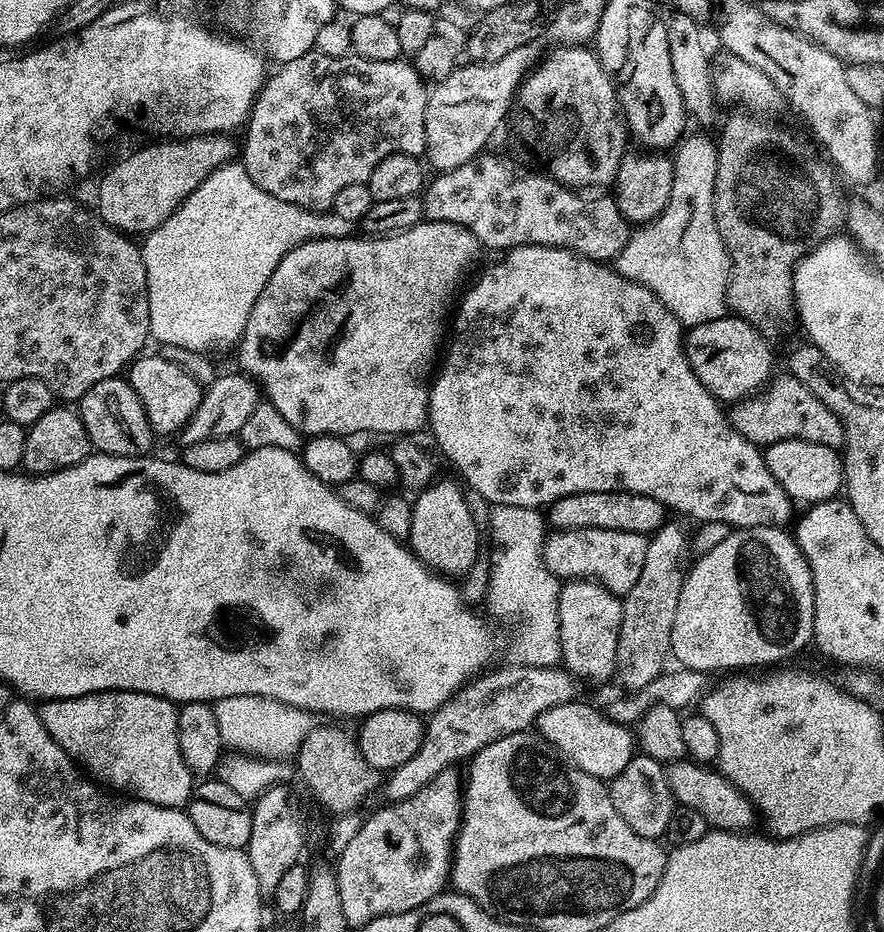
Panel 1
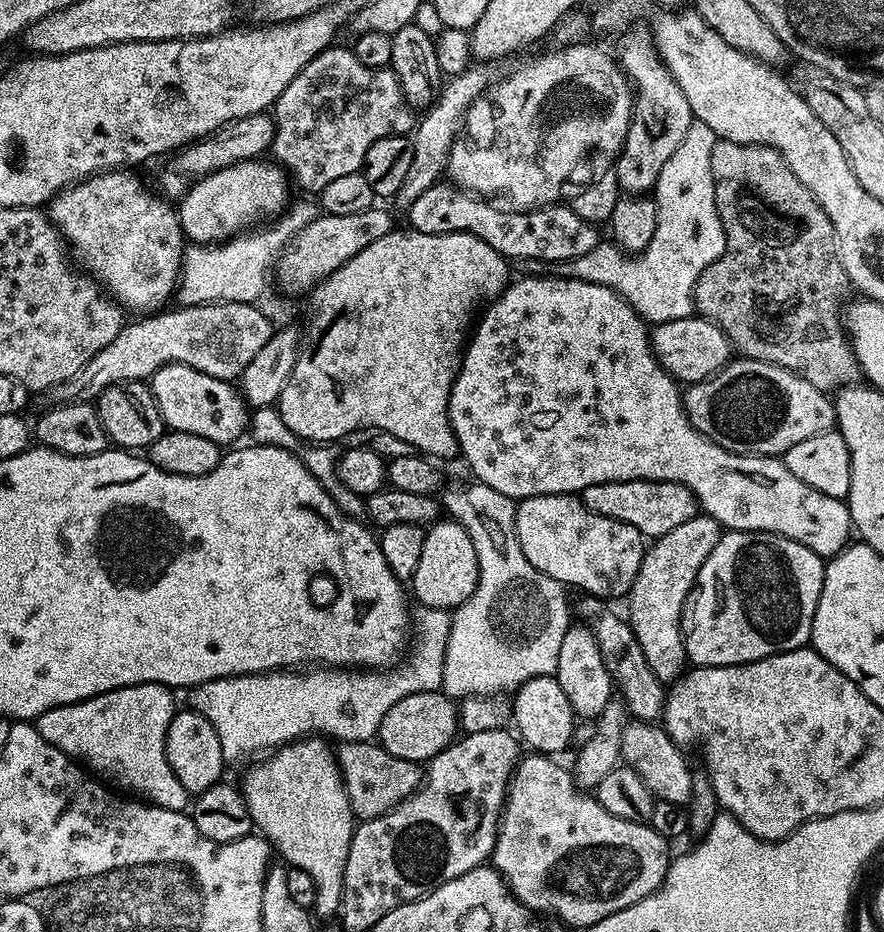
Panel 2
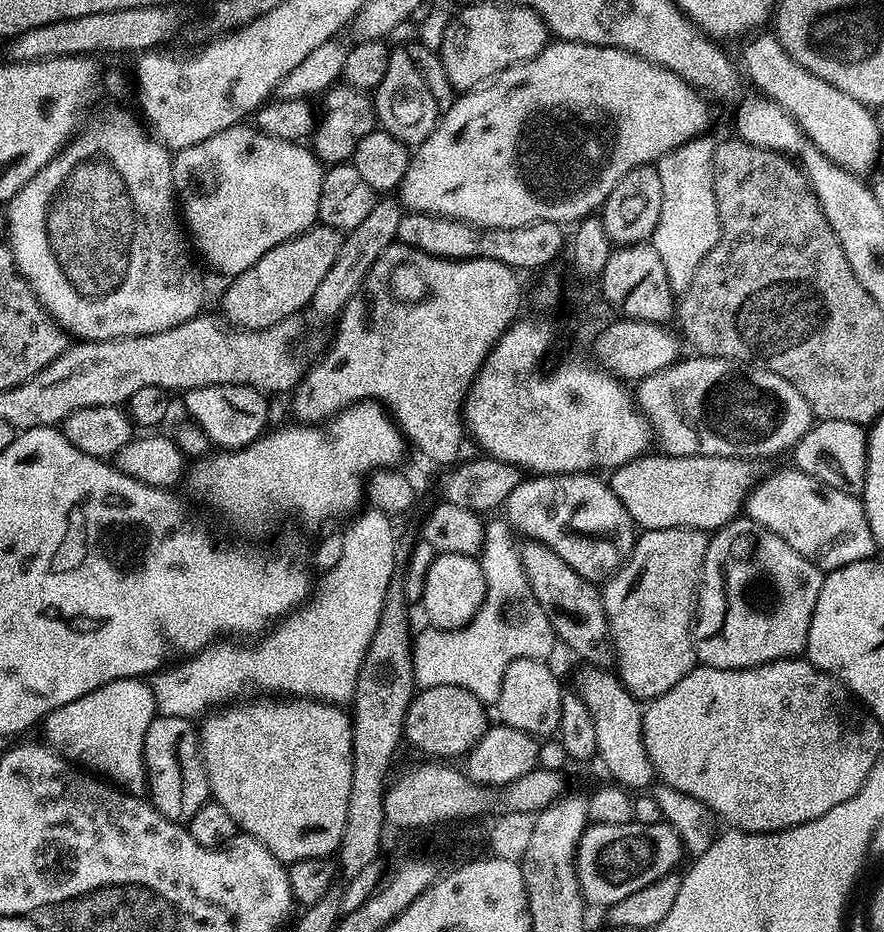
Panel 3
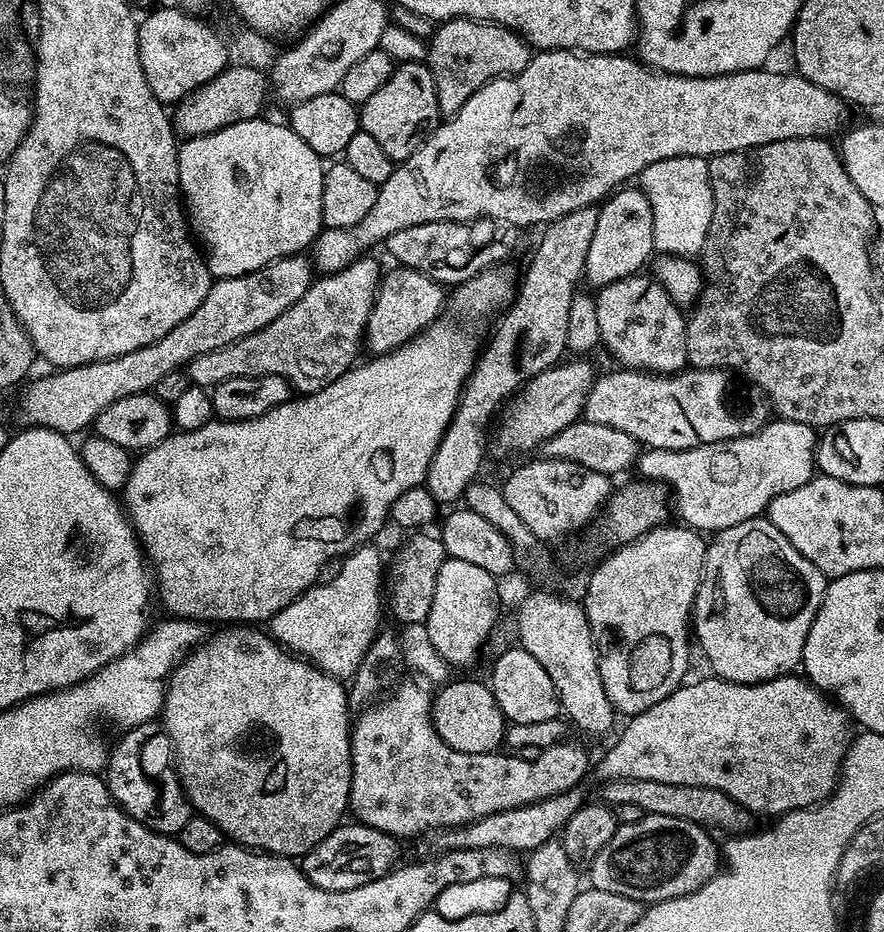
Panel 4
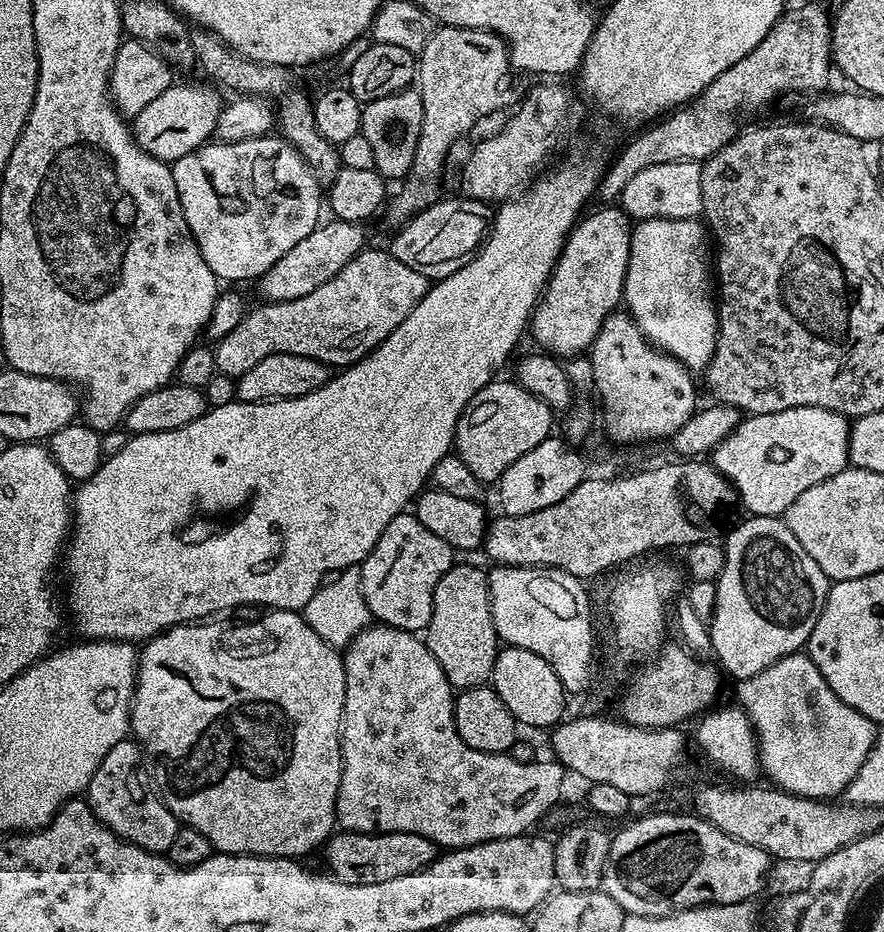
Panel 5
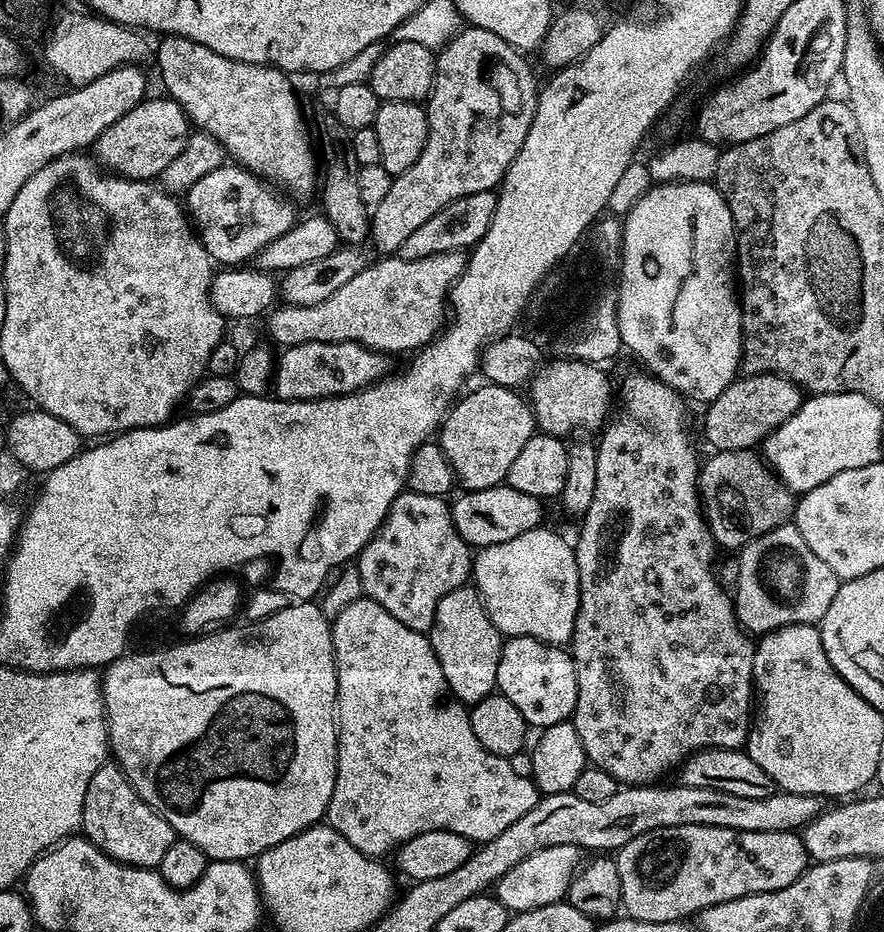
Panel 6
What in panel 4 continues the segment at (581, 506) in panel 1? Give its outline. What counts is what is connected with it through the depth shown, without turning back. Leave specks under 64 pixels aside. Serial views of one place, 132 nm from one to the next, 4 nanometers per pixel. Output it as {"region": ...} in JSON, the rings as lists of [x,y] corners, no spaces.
{"region":[[[769,419],[767,426],[749,436],[734,438],[726,442],[703,444],[697,448],[686,450],[666,450],[665,448],[649,448],[639,453],[638,469],[645,481],[663,484],[667,487],[674,501],[674,512],[681,516],[683,523],[704,534],[715,534],[730,526],[738,526],[738,522],[746,522],[763,517],[768,511],[768,504],[782,494],[790,494],[790,490],[798,490],[806,482],[810,482],[816,467],[817,429],[806,426],[802,422]]]}

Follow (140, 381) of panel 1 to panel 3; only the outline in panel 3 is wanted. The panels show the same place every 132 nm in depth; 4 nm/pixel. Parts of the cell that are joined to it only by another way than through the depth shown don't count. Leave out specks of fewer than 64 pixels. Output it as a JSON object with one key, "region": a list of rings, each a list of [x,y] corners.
{"region":[[[233,384],[202,386],[183,393],[182,399],[190,420],[200,427],[206,438],[220,450],[244,448],[253,444],[269,427],[268,404],[264,401],[267,399],[265,393],[257,388]]]}

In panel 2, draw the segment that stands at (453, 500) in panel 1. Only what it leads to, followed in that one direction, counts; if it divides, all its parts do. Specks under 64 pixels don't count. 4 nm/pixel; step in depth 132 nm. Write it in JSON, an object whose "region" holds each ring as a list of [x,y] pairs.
{"region":[[[441,518],[424,533],[422,554],[418,557],[418,570],[414,570],[410,581],[416,604],[425,604],[428,608],[446,608],[455,610],[462,606],[474,594],[478,586],[478,554],[474,554],[474,542],[461,524],[451,518]]]}

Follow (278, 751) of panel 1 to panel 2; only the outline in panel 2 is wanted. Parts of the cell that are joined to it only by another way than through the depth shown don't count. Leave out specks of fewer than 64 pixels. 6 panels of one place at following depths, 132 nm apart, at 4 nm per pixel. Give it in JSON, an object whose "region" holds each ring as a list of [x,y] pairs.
{"region":[[[416,604],[410,612],[410,624],[414,629],[410,647],[403,659],[387,670],[316,666],[311,670],[273,670],[249,676],[223,676],[191,689],[187,693],[187,707],[202,714],[206,722],[214,726],[214,734],[218,734],[222,742],[224,758],[228,762],[268,754],[283,744],[313,734],[346,744],[371,741],[379,733],[382,718],[386,718],[386,710],[390,710],[394,702],[402,702],[402,698],[410,694],[441,691],[452,612],[446,608]]]}

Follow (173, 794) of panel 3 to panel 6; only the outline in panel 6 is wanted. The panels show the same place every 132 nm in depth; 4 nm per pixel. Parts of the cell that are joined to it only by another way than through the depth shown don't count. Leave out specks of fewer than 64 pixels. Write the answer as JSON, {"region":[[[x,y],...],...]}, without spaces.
{"region":[[[105,762],[86,789],[86,802],[82,806],[82,832],[91,844],[98,846],[119,864],[135,868],[159,869],[166,850],[178,838],[175,830],[132,789],[119,764]]]}

